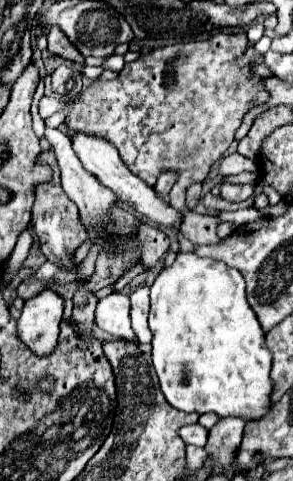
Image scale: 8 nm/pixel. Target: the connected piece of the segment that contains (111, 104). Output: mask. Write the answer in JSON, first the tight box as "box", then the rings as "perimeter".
{"box":[66,32,270,244],"perimeter":[[[220,32],[200,42],[156,48],[150,54],[144,54],[138,60],[126,64],[118,78],[94,80],[92,86],[76,98],[66,122],[76,130],[82,130],[86,134],[98,134],[110,140],[118,148],[120,158],[130,168],[130,172],[142,178],[148,186],[154,186],[158,174],[166,170],[178,172],[178,180],[169,193],[169,203],[184,216],[180,232],[192,244],[216,244],[220,240],[217,227],[221,222],[216,216],[201,215],[188,210],[185,201],[186,188],[190,184],[206,180],[212,164],[218,162],[234,142],[234,134],[242,124],[242,118],[250,112],[250,108],[266,104],[270,94],[266,94],[264,78],[254,72],[256,66],[262,64],[262,60],[264,56],[254,50],[254,44],[248,42],[244,32]]]}

